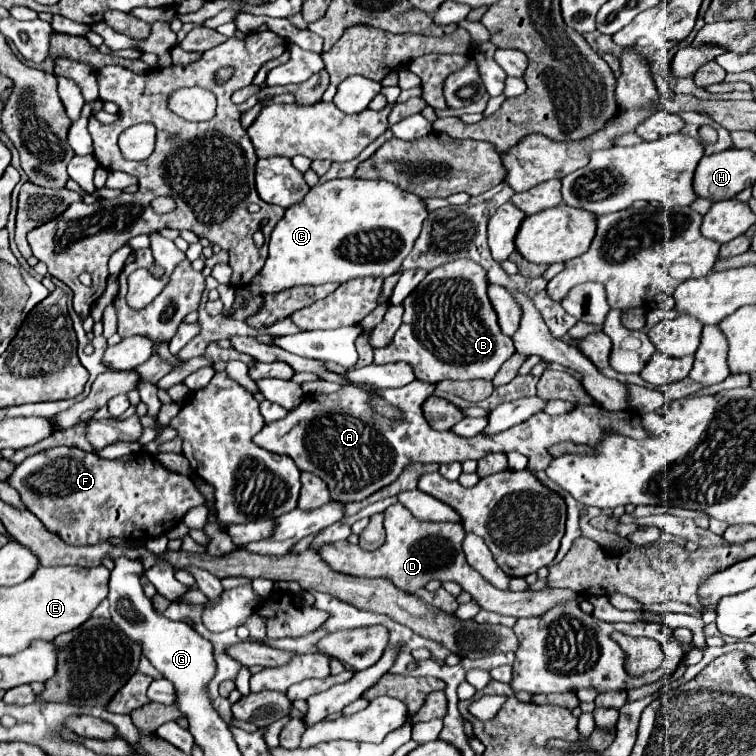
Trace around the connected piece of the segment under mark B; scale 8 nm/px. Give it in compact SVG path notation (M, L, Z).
M456 259L432 269L408 295L408 301L404 301L404 321L392 343L374 351L374 363L410 363L416 379L426 383L440 383L444 379L490 381L516 349L512 339L498 327L496 313L486 297L486 285L486 271L474 261Z

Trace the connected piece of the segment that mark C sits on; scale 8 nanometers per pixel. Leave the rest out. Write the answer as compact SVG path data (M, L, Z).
M332 179L318 183L308 191L300 205L286 209L284 217L276 223L270 243L268 259L262 271L252 279L248 289L252 293L276 293L294 285L322 285L322 283L344 283L356 277L390 277L394 275L406 255L412 251L416 237L420 235L422 221L428 211L420 197L406 193L390 181L364 181L364 179Z

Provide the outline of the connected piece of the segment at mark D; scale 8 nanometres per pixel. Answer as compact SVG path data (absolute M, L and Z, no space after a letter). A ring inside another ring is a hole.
M400 503L390 505L384 511L384 529L386 529L386 541L376 551L364 551L358 545L350 545L348 541L338 541L332 545L324 545L318 555L340 573L348 573L354 577L388 577L394 581L396 587L414 593L422 587L426 587L428 581L456 581L462 585L464 591L468 591L474 601L480 603L482 609L512 615L516 619L520 617L540 617L548 613L548 609L556 607L558 603L576 599L580 595L572 593L570 589L544 589L544 591L500 591L492 587L476 569L472 569L464 557L462 551L462 539L464 539L464 527L458 523L424 523L410 515L408 509L404 509Z

